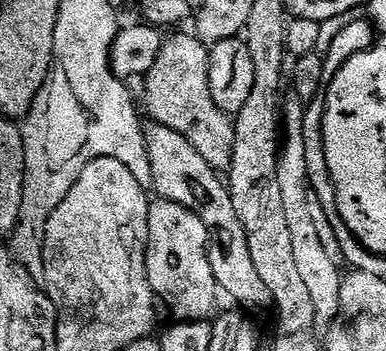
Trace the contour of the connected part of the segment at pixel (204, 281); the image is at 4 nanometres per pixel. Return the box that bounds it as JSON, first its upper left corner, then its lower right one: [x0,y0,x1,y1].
[147,198,221,321]

